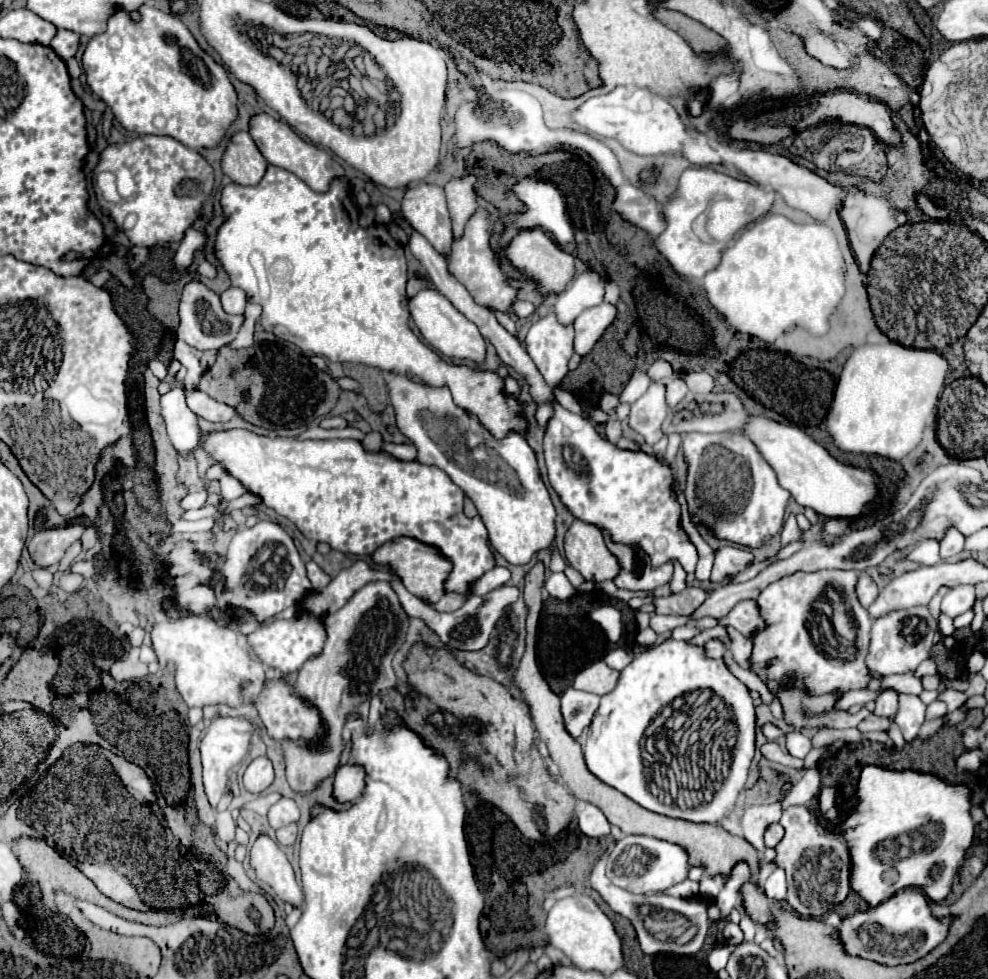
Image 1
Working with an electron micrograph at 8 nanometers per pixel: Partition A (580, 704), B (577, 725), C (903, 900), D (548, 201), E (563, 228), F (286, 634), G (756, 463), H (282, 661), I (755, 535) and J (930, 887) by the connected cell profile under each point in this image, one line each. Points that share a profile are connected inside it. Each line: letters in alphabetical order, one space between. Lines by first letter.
A B
C
D E
F H
G I
J

